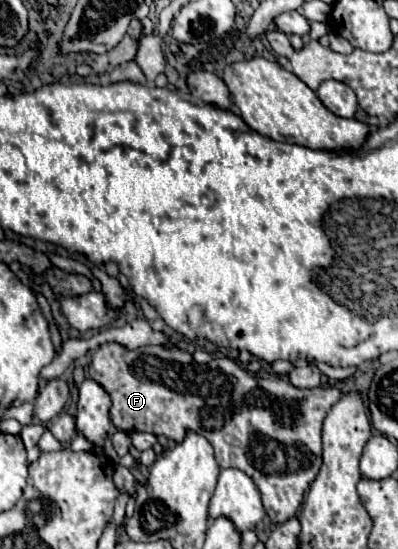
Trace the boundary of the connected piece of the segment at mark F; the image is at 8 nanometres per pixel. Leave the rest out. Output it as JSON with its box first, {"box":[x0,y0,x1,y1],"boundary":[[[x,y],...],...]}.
{"box":[89,343,343,523],"boundary":[[[105,343],[101,345],[95,353],[93,353],[93,361],[91,361],[91,367],[89,367],[89,375],[93,381],[97,381],[111,397],[113,405],[111,405],[111,421],[113,425],[119,429],[119,431],[125,431],[125,433],[133,433],[135,429],[137,431],[147,431],[147,433],[153,433],[153,435],[165,435],[167,439],[175,441],[175,443],[181,443],[185,439],[185,435],[189,431],[195,431],[199,435],[203,435],[215,449],[215,459],[219,463],[221,469],[241,469],[243,473],[247,473],[259,493],[261,493],[261,499],[263,499],[263,507],[267,511],[267,519],[271,523],[285,523],[289,519],[295,517],[297,509],[301,507],[301,501],[303,501],[303,495],[305,491],[309,489],[309,485],[313,483],[313,479],[317,477],[319,469],[321,469],[321,427],[323,427],[323,419],[327,415],[327,411],[333,407],[333,403],[337,403],[343,393],[337,389],[337,387],[317,387],[317,389],[297,389],[293,387],[287,379],[257,379],[253,373],[249,375],[249,371],[245,371],[239,363],[235,363],[233,359],[227,359],[227,357],[221,357],[221,359],[213,359],[211,363],[207,365],[199,365],[195,363],[195,359],[191,357],[189,351],[185,349],[169,349],[169,347],[163,347],[163,345],[145,345],[145,347],[139,347],[139,349],[127,349],[119,343]]]}

